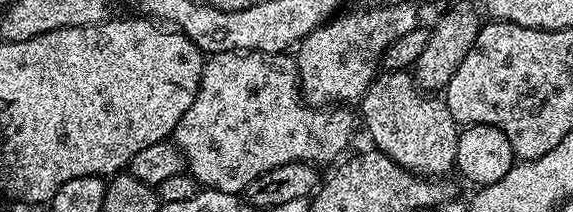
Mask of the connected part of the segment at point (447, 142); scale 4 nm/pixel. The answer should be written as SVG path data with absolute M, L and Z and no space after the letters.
M385 71L373 78L359 108L365 116L372 148L378 149L407 171L430 179L453 173L457 164L459 126L444 100L417 84L409 71Z

